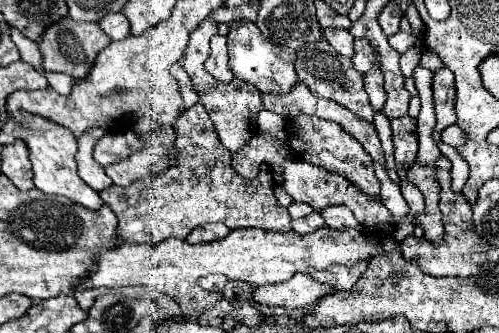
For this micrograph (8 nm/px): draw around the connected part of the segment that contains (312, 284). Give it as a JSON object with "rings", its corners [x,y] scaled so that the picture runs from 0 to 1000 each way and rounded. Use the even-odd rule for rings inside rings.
{"rings":[[[591,823],[583,841],[563,853],[543,853],[507,871],[507,901],[535,919],[571,925],[611,925],[627,919],[639,895],[671,877],[667,853],[643,853],[619,823]]]}

